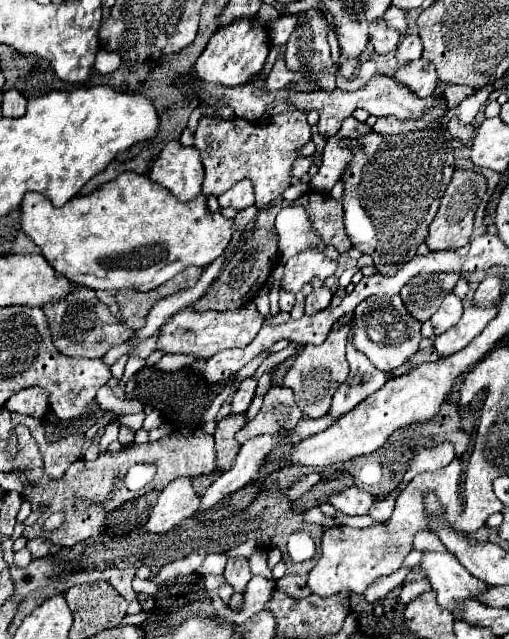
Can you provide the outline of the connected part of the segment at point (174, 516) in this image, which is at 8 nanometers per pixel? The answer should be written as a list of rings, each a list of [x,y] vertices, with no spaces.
[[[175,478],[165,490],[157,494],[155,504],[149,510],[145,530],[163,534],[173,526],[181,524],[185,518],[193,516],[199,508],[201,498],[195,494],[189,478]]]

